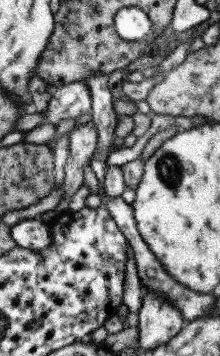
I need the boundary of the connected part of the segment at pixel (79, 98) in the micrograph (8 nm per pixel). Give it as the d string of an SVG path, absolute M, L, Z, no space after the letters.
M84 80L70 82L58 86L50 95L44 111L40 115L45 121L42 124L50 124L56 127L58 121L62 119L73 118L86 114L91 109L90 92L87 83Z

